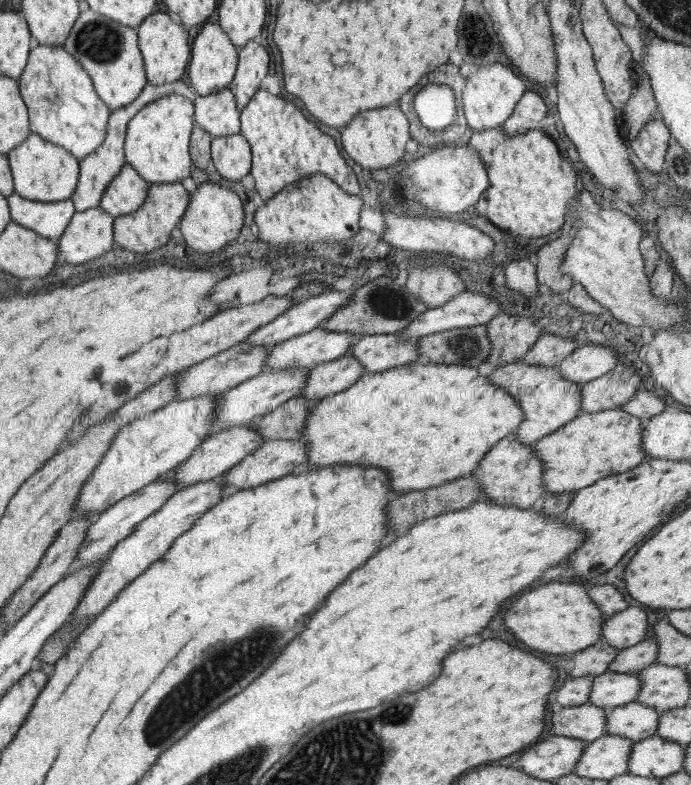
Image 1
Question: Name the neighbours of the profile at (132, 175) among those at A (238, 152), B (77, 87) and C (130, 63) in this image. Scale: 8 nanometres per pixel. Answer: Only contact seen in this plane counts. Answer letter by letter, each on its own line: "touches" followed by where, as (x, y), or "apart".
A: apart
B: apart
C: apart

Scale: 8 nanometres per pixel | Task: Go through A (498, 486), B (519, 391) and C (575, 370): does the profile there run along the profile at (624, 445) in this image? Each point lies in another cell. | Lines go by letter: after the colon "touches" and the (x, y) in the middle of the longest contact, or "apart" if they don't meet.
A: touches (542, 467)
B: touches (557, 428)
C: apart

